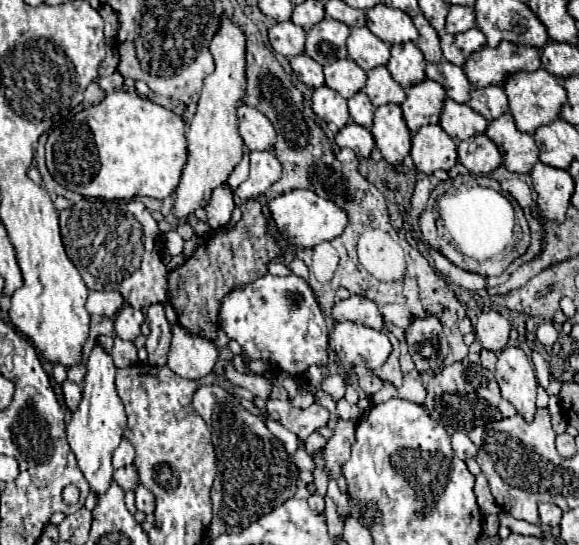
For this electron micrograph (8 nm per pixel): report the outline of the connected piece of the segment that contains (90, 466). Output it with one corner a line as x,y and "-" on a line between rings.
97,344
93,354
89,356
87,362
87,376
85,376
85,384
83,384
83,400
77,408
77,412
73,412
71,422
67,424
67,440
69,446
73,450
73,454
77,456
77,464
85,476
85,480
91,486
91,492
95,494
103,494
107,492
107,488
111,486
113,480
113,452
119,446
121,438
123,438
123,430
127,428
127,416
125,416
125,408
123,402
119,400
119,394
115,390
115,364
113,358
107,356
103,352
103,348

